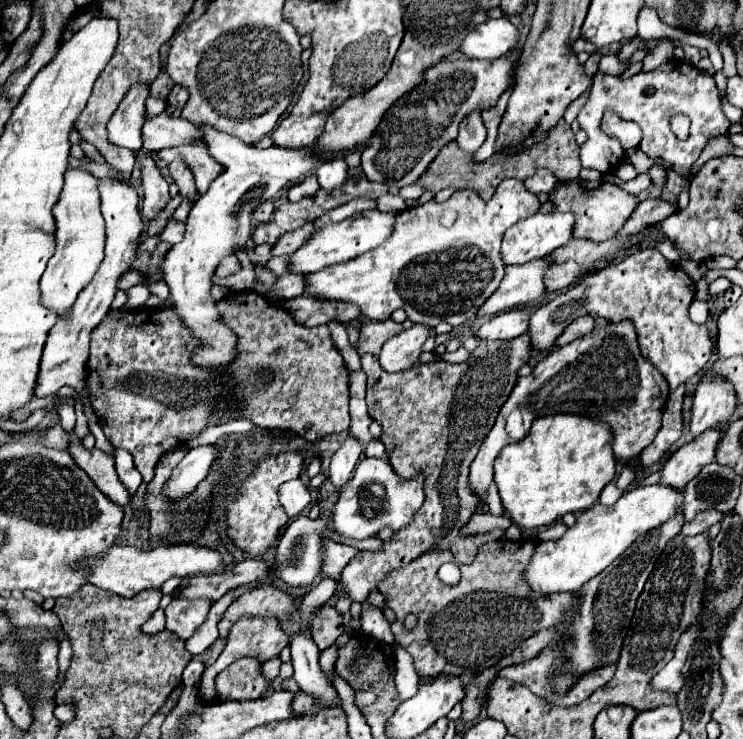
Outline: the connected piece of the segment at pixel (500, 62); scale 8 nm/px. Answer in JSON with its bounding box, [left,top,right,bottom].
[361,55,515,187]

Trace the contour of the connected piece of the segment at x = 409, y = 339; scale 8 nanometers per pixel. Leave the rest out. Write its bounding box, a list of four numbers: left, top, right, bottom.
[379,323,431,373]

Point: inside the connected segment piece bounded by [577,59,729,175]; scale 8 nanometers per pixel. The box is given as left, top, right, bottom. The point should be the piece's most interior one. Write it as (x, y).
(650, 99)

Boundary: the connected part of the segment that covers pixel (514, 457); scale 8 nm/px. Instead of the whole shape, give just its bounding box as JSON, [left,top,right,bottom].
[495,413,615,529]

